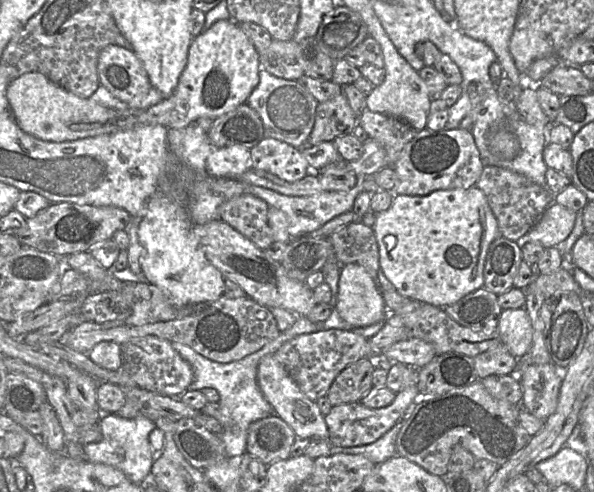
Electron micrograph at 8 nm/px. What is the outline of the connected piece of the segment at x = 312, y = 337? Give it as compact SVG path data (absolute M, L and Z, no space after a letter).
M321 329L297 335L274 354L298 387L313 401L326 396L337 375L348 365L361 358L379 355L373 353L369 339L340 329Z

